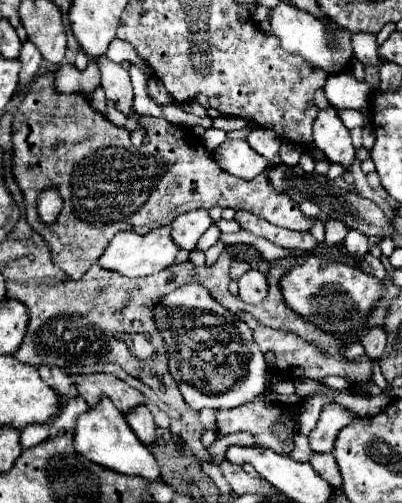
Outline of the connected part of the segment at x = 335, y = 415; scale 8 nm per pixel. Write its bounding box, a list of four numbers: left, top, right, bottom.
[310,402,352,452]

